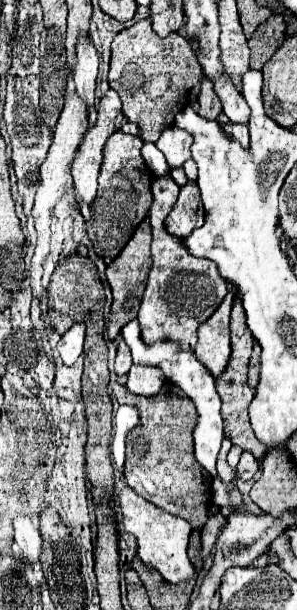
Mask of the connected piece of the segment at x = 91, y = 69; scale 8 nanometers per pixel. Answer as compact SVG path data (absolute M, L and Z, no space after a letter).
M88 37L80 39L80 43L76 47L76 55L78 55L78 61L76 61L74 73L72 73L74 83L76 83L76 93L90 109L90 107L94 107L94 101L96 101L96 75L98 75L100 57Z

